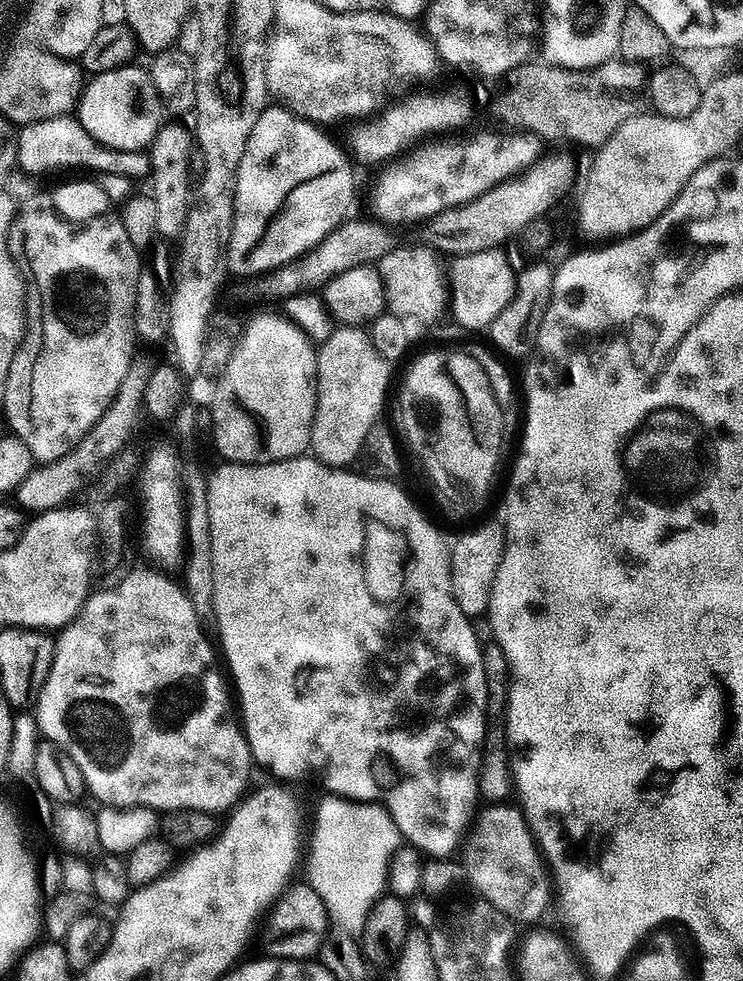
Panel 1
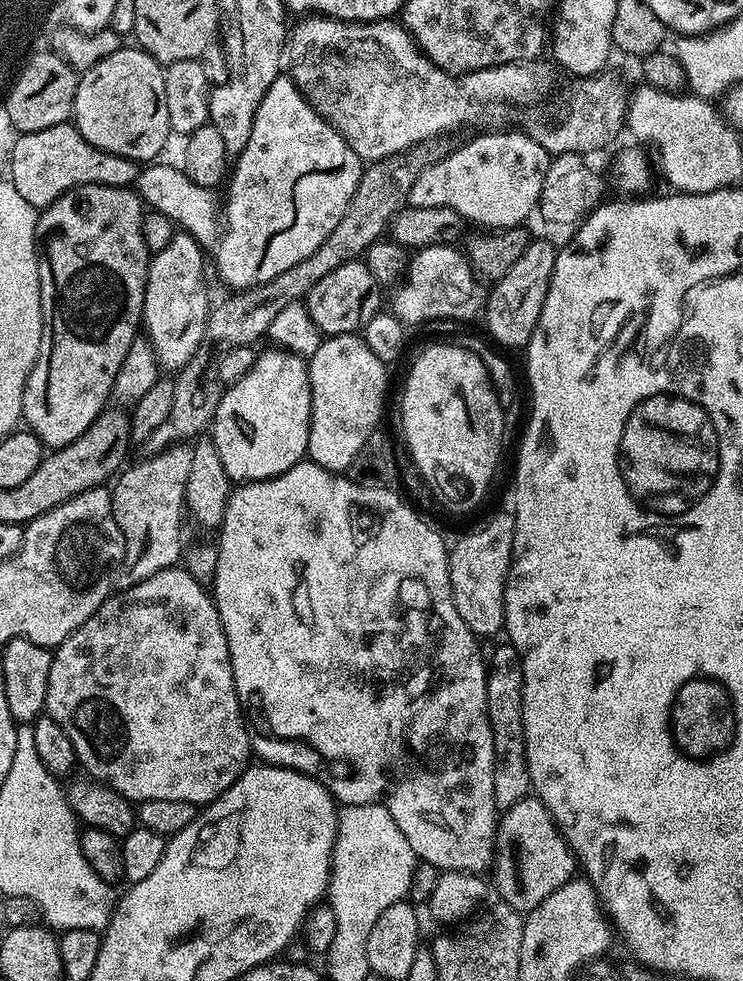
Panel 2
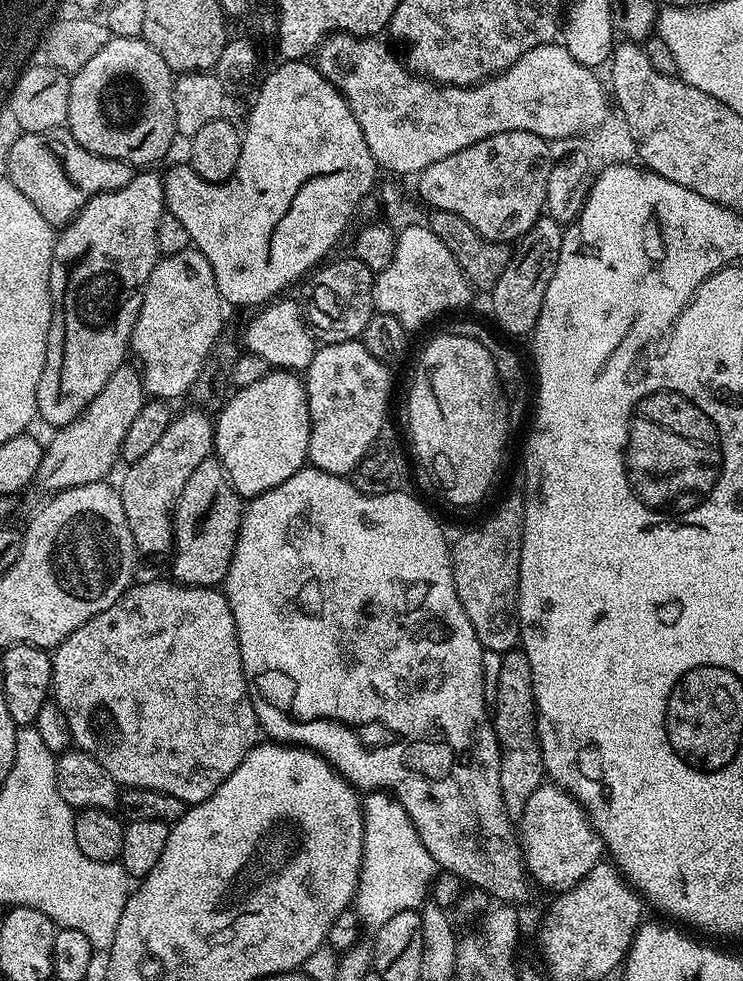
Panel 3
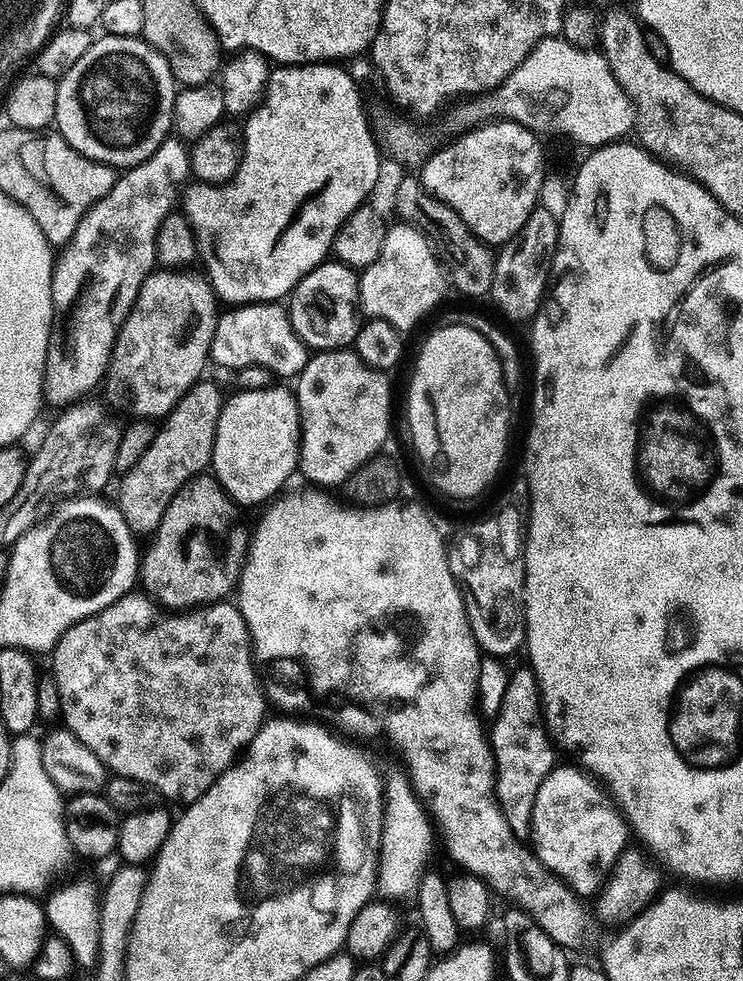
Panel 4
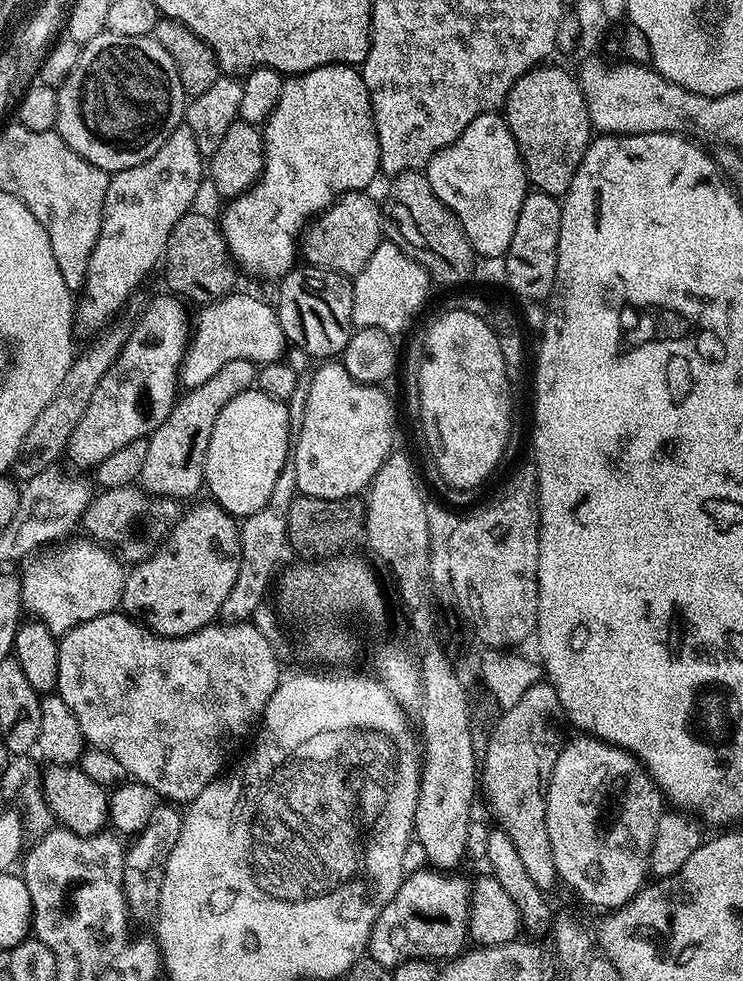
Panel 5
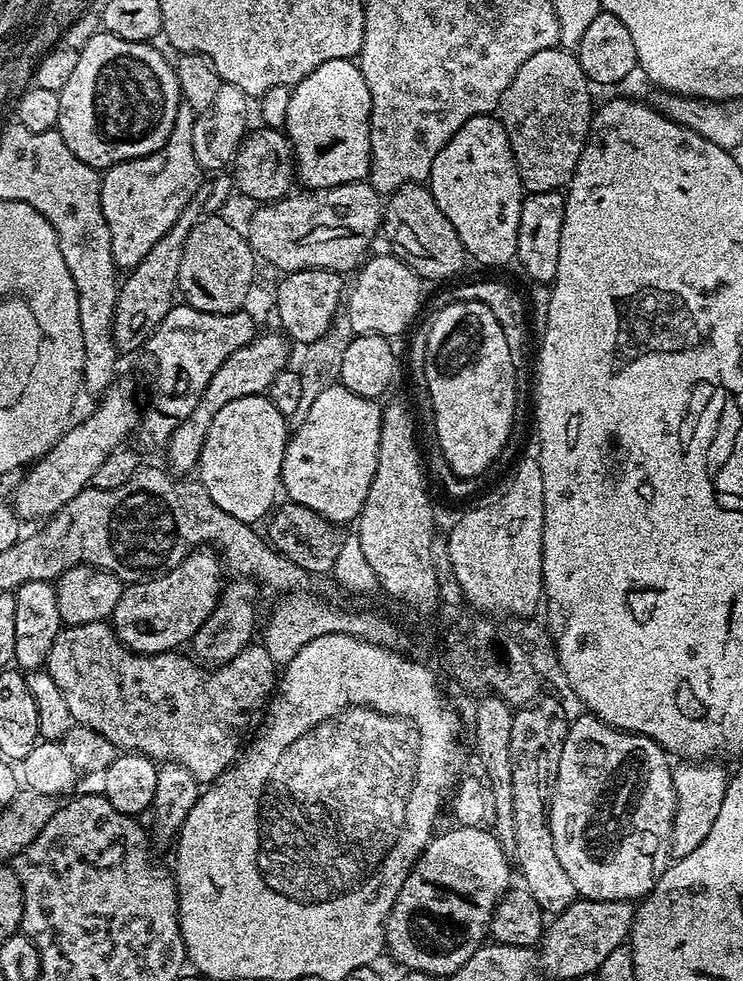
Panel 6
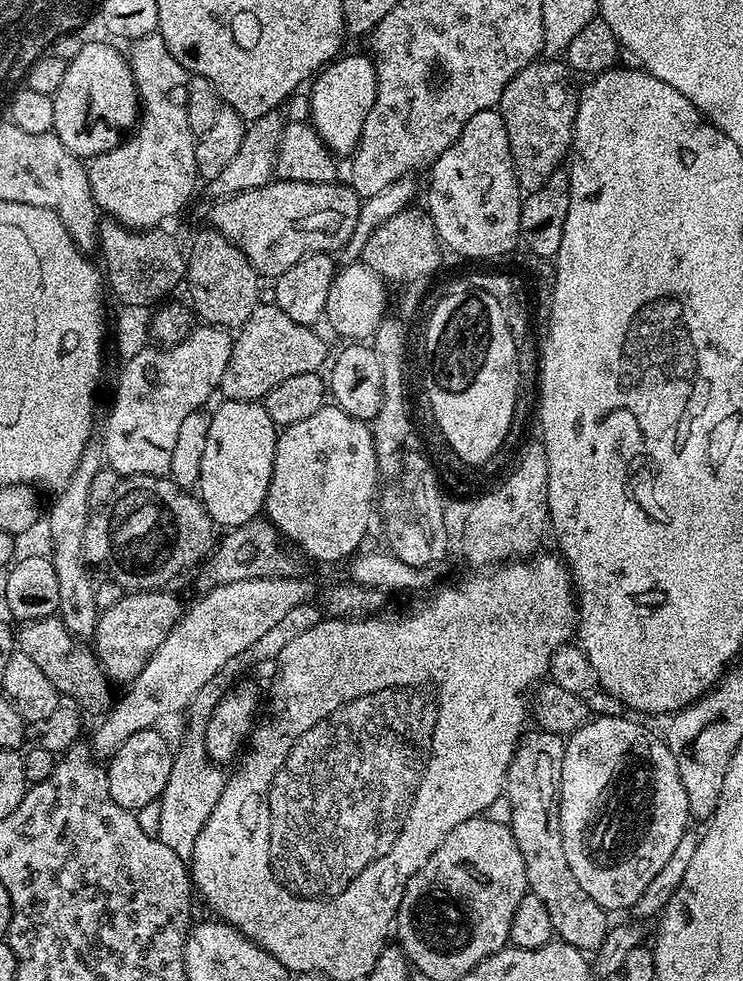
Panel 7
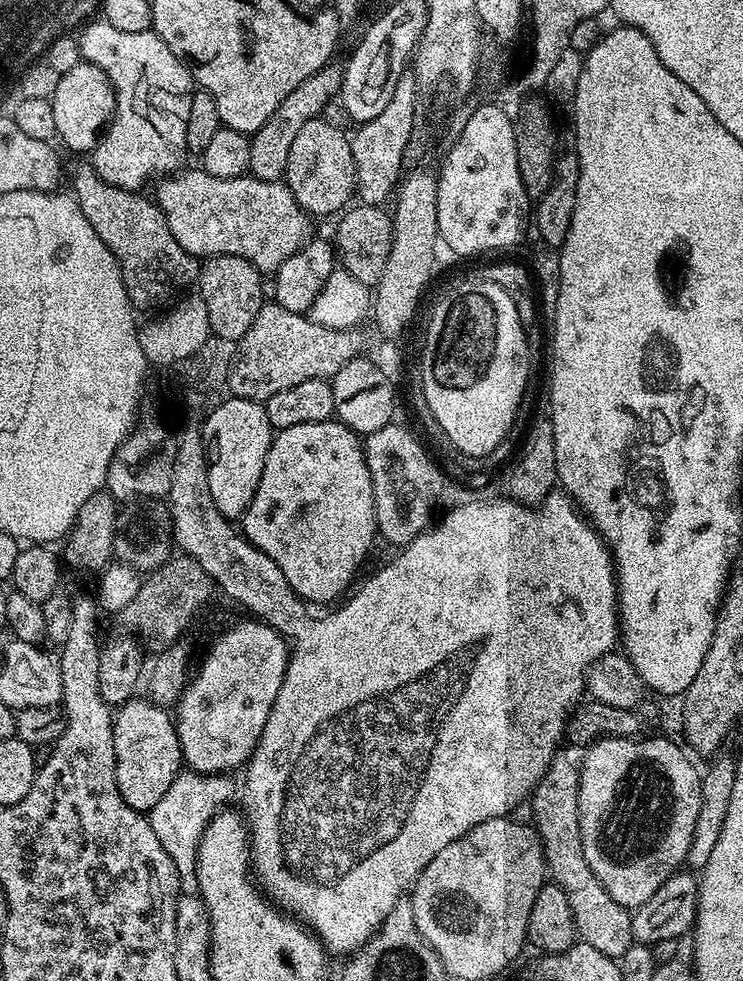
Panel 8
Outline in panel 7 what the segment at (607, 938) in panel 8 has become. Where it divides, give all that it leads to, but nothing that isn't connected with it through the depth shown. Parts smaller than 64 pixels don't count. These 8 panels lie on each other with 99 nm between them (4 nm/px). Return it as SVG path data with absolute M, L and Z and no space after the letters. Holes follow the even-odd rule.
M529 731L516 747L516 754L508 767L508 782L506 795L513 807L513 820L510 825L514 838L522 850L526 862L528 886L531 895L542 898L546 908L550 910L553 933L570 946L581 950L597 950L600 948L610 929L609 913L582 886L574 876L567 861L566 850L562 840L562 826L560 825L560 779L562 778L562 758L564 757L565 737L558 733Z

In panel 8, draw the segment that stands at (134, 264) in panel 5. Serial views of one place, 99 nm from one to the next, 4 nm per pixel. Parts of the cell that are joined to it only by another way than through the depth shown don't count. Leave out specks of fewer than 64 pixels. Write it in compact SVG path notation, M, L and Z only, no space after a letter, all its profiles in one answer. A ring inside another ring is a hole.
M103 18L97 20L97 24L85 23L79 33L80 55L87 63L101 68L106 78L110 78L112 89L116 92L116 112L90 153L90 165L110 186L139 193L148 183L151 185L157 178L175 174L185 167L184 156L187 157L189 151L186 146L184 116L175 116L174 113L159 108L156 100L187 101L194 91L194 81L186 65L177 58L174 50L170 50L170 46L166 46L166 42L162 42L156 32L149 30L126 34L126 30L117 30Z

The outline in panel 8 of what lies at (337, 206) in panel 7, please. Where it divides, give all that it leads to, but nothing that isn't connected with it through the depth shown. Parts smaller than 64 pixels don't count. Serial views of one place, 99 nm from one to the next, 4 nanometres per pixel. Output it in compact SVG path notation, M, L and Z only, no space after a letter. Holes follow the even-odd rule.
M203 167L190 168L163 177L155 185L157 188L154 194L155 203L165 215L175 241L190 255L197 258L246 258L246 262L250 262L262 274L274 274L280 269L282 262L286 262L290 254L294 254L303 244L308 243L313 235L313 217L300 207L287 183L280 180L264 181L251 174L234 178L214 178L214 174L204 171Z

